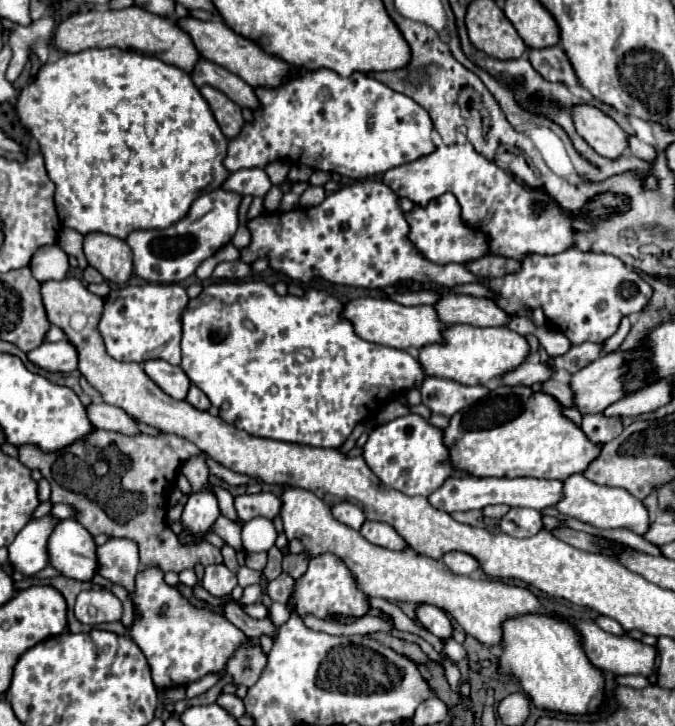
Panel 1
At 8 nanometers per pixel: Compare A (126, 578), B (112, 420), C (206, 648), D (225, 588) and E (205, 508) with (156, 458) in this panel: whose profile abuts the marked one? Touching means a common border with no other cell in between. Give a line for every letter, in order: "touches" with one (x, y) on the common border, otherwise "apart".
A: touches (135, 544)
B: touches (117, 431)
C: touches (155, 566)
D: touches (214, 565)
E: touches (187, 545)

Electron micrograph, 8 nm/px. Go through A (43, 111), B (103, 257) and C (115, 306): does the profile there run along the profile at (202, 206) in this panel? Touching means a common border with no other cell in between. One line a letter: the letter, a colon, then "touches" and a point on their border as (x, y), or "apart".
A: touches (178, 220)
B: touches (131, 254)
C: touches (164, 283)

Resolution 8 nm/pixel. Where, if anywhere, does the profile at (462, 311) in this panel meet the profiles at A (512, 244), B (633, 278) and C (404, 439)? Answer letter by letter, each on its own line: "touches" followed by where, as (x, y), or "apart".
A: apart
B: touches (499, 307)
C: apart

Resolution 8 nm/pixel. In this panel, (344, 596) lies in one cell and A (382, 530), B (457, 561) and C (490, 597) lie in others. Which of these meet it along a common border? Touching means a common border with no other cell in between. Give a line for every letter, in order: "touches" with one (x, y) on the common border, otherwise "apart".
A: apart
B: apart
C: touches (345, 566)

